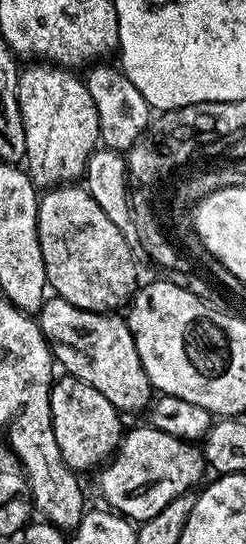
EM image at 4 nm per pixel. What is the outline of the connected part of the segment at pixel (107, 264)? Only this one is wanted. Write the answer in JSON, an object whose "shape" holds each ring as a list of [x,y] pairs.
{"shape":[[[65,184],[45,189],[39,195],[39,200],[38,240],[42,244],[42,264],[46,264],[51,293],[83,310],[116,312],[127,307],[138,289],[138,258],[132,253],[130,244],[126,244],[126,236],[122,236],[118,227],[106,217],[106,212],[98,208],[98,200],[94,200],[94,196],[90,196],[87,189],[80,184]]]}

